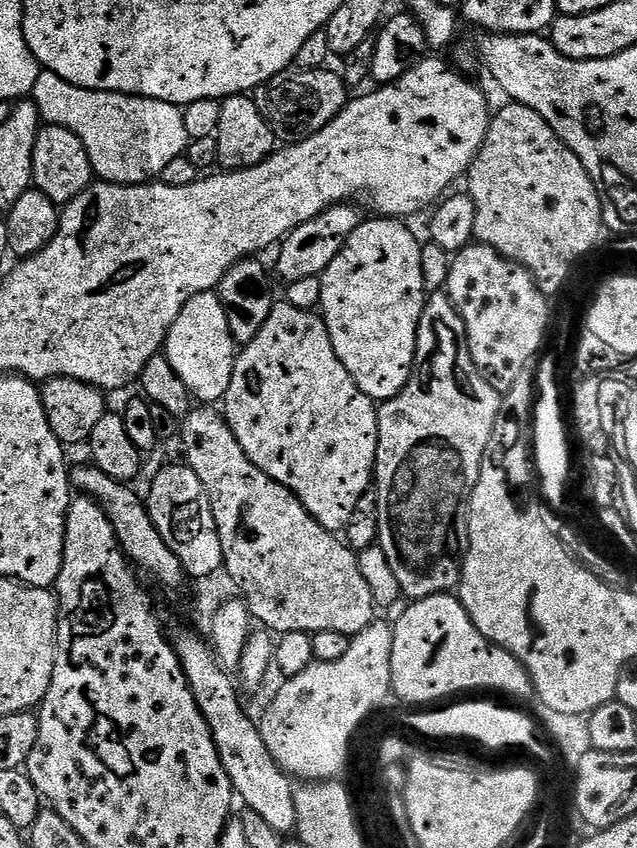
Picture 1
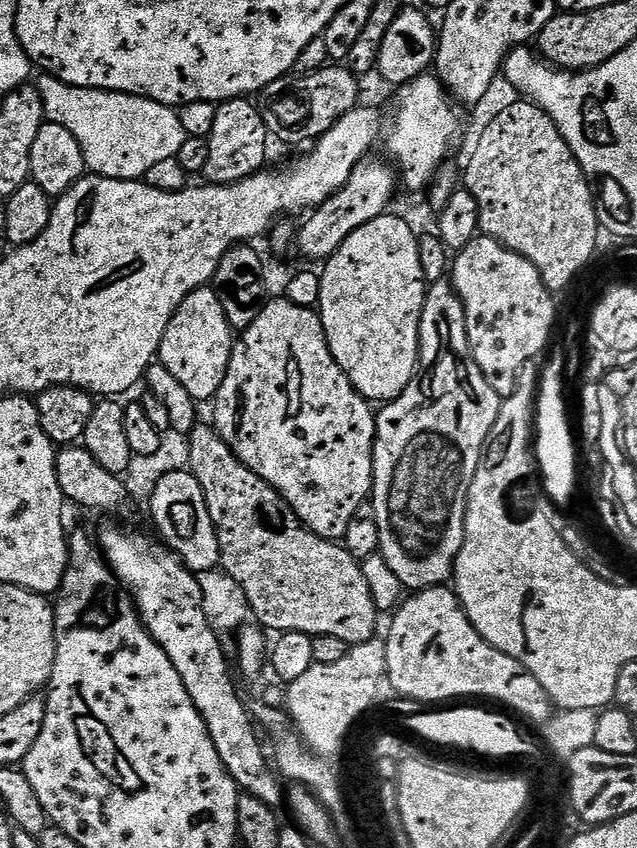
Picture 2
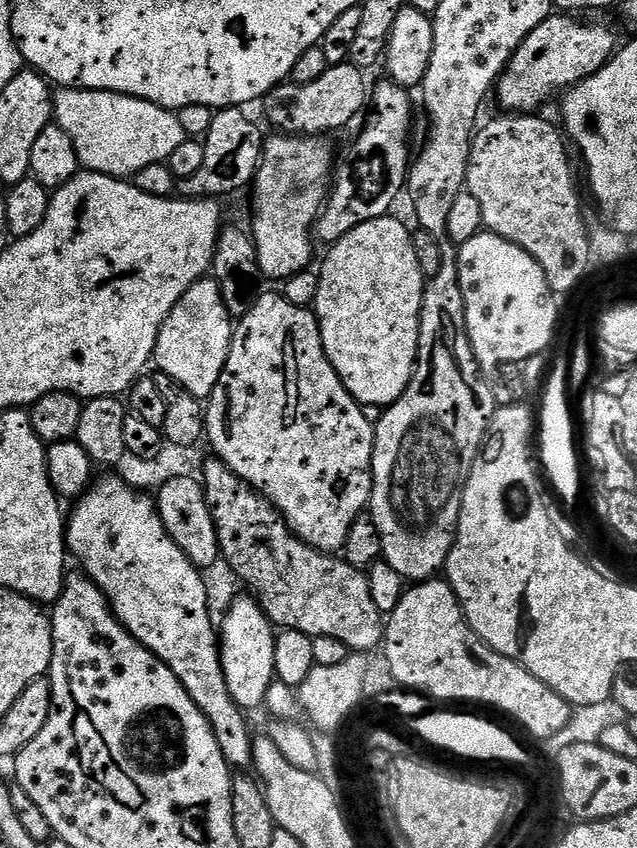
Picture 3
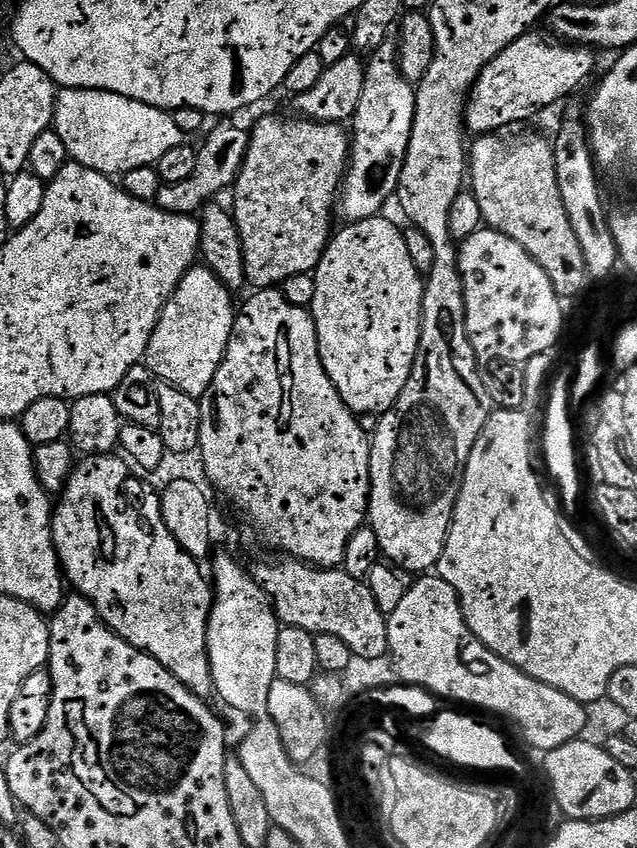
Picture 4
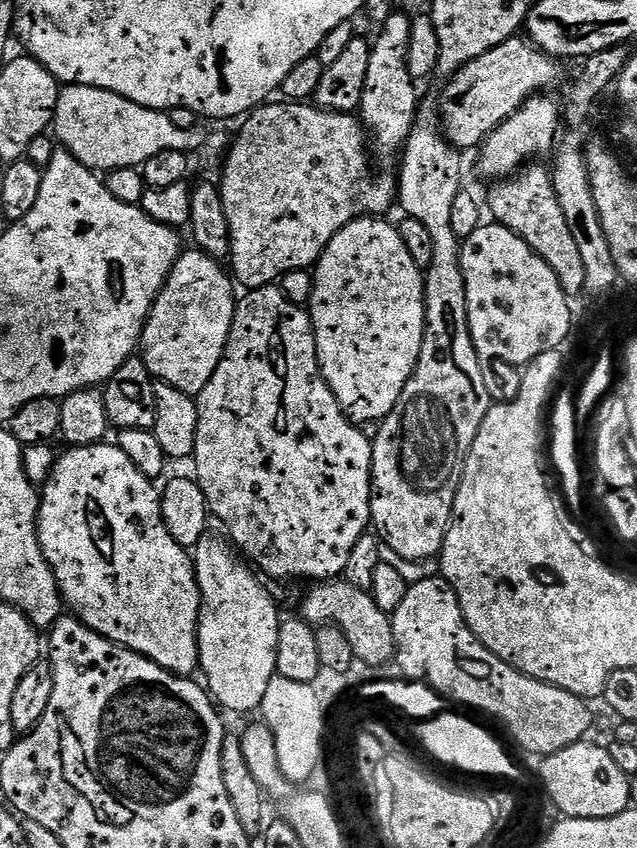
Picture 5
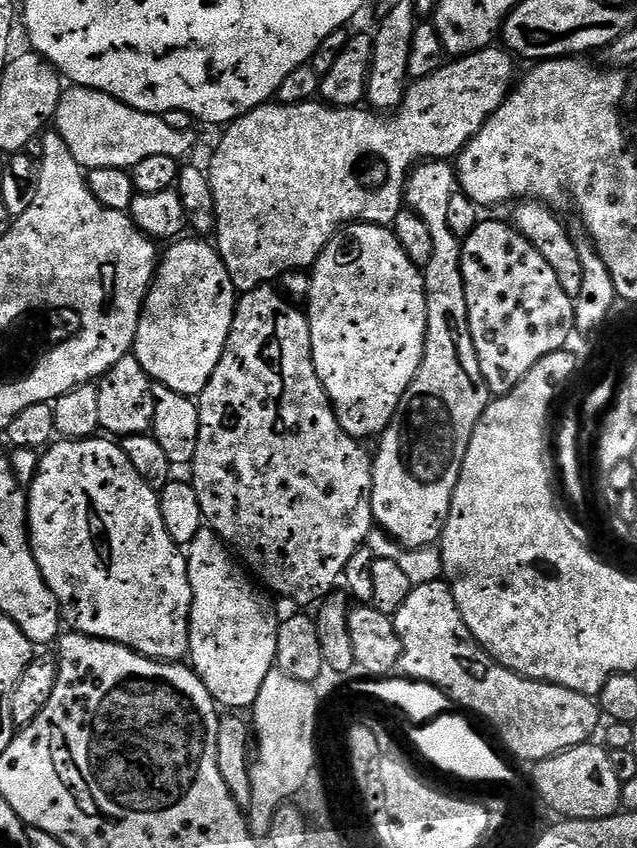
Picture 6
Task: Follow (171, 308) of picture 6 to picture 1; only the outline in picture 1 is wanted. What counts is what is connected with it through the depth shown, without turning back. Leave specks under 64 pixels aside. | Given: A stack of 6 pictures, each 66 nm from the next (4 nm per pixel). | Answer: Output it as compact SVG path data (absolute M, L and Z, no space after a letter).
M215 291L194 294L194 298L182 306L182 314L174 318L174 326L170 326L162 352L168 357L170 366L174 366L174 374L178 374L193 401L204 406L223 401L226 390L230 390L238 346L230 334L226 310L222 310L222 302Z

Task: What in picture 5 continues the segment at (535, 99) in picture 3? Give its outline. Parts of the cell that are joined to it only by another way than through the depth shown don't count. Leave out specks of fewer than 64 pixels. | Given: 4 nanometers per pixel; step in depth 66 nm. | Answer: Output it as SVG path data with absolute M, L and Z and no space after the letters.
M513 38L502 46L494 46L482 58L476 58L474 62L470 62L445 83L448 85L445 86L444 93L440 96L440 120L444 123L443 139L457 150L472 147L475 149L483 145L495 128L502 126L502 122L512 117L533 96L552 90L548 88L554 87L560 80L560 68L556 64L559 63L553 57L535 48L524 38Z

